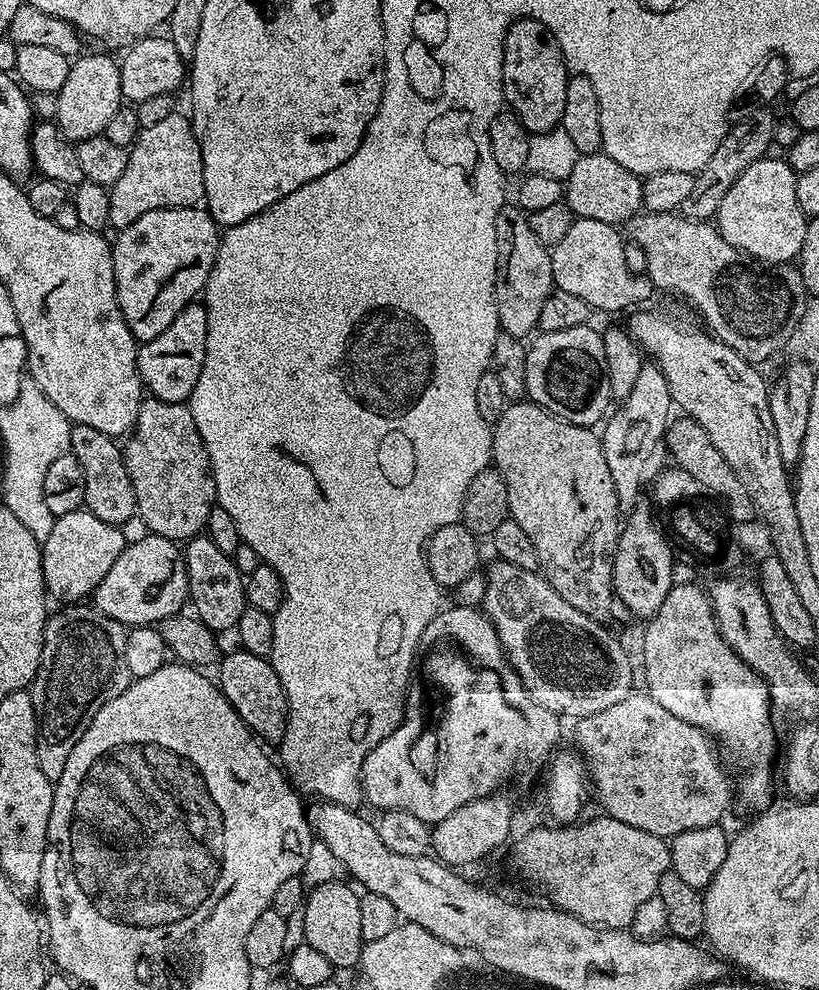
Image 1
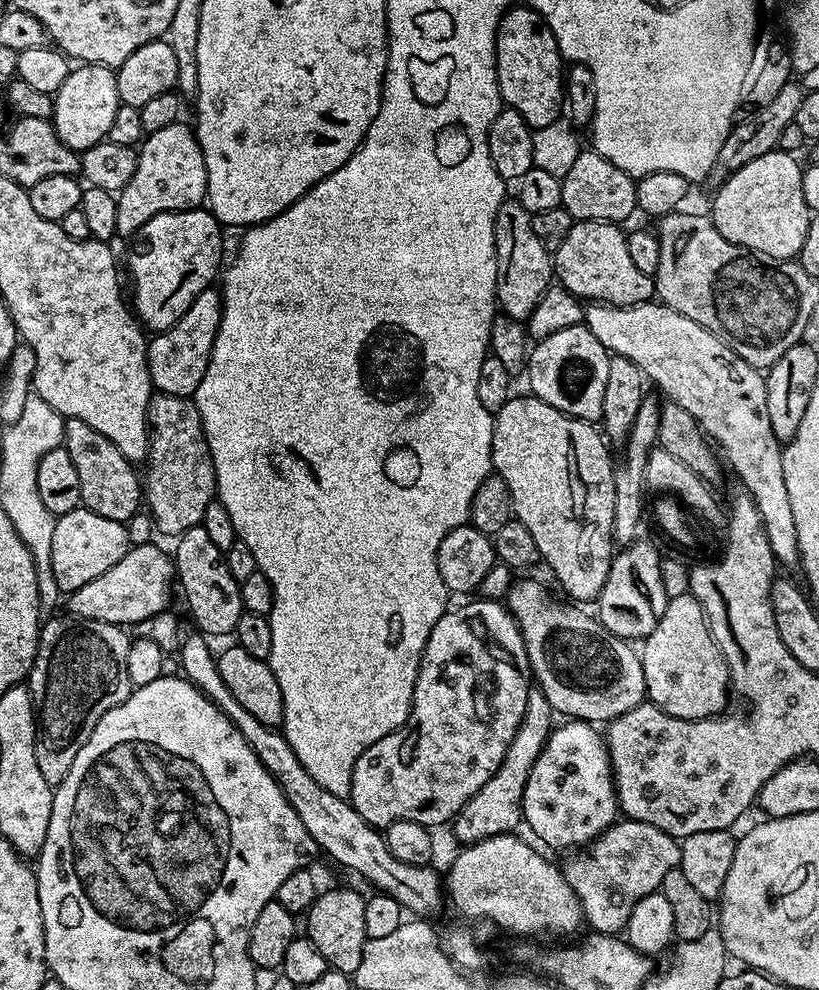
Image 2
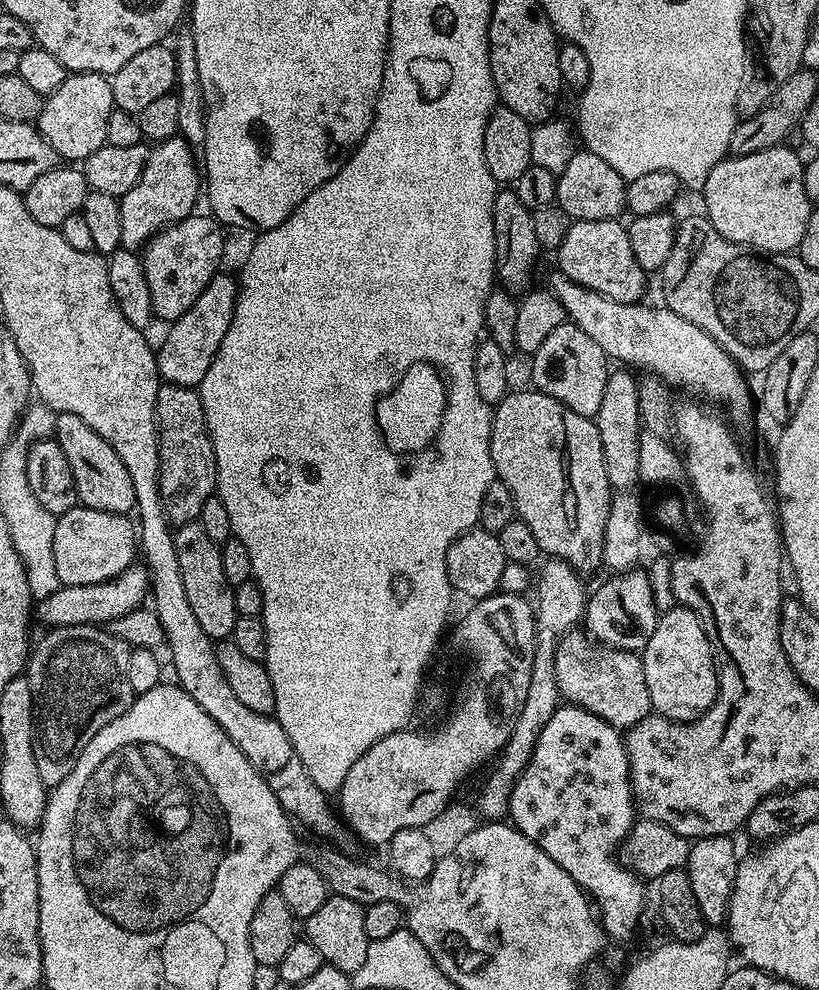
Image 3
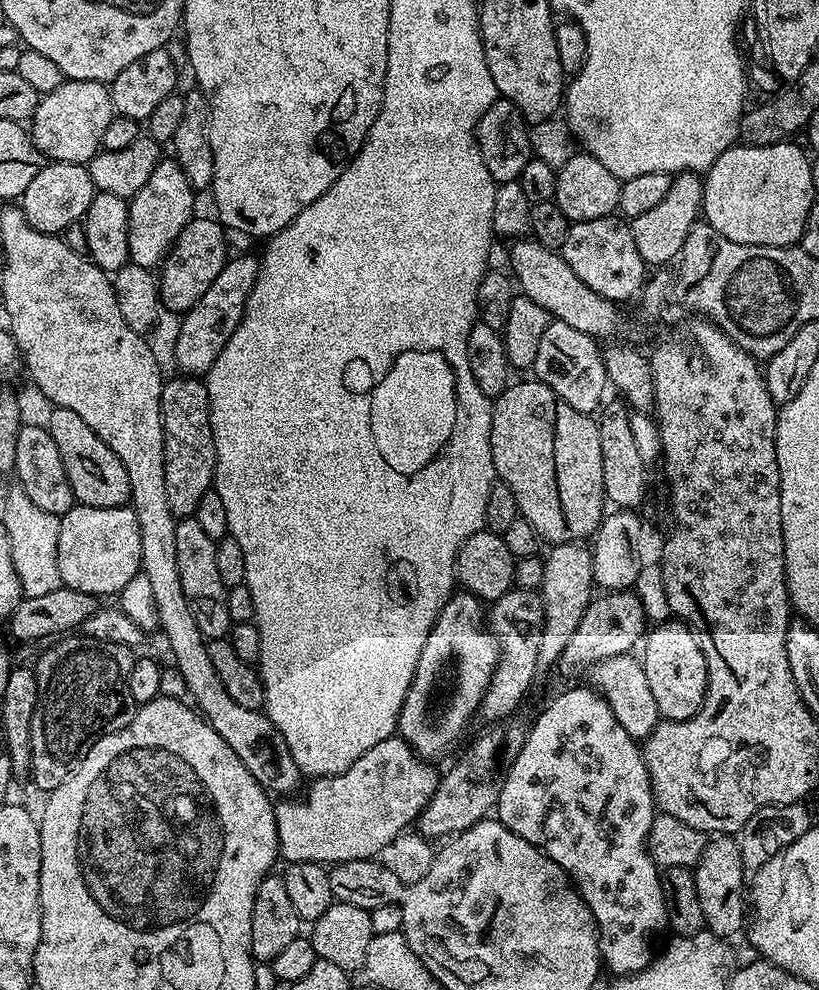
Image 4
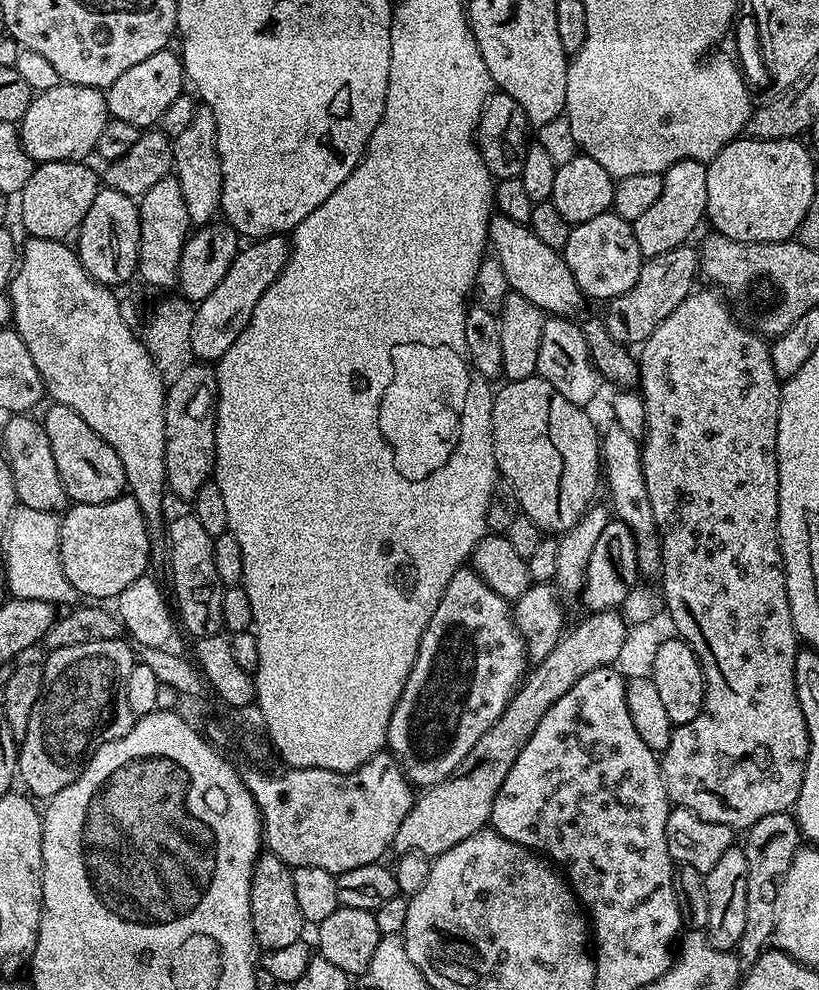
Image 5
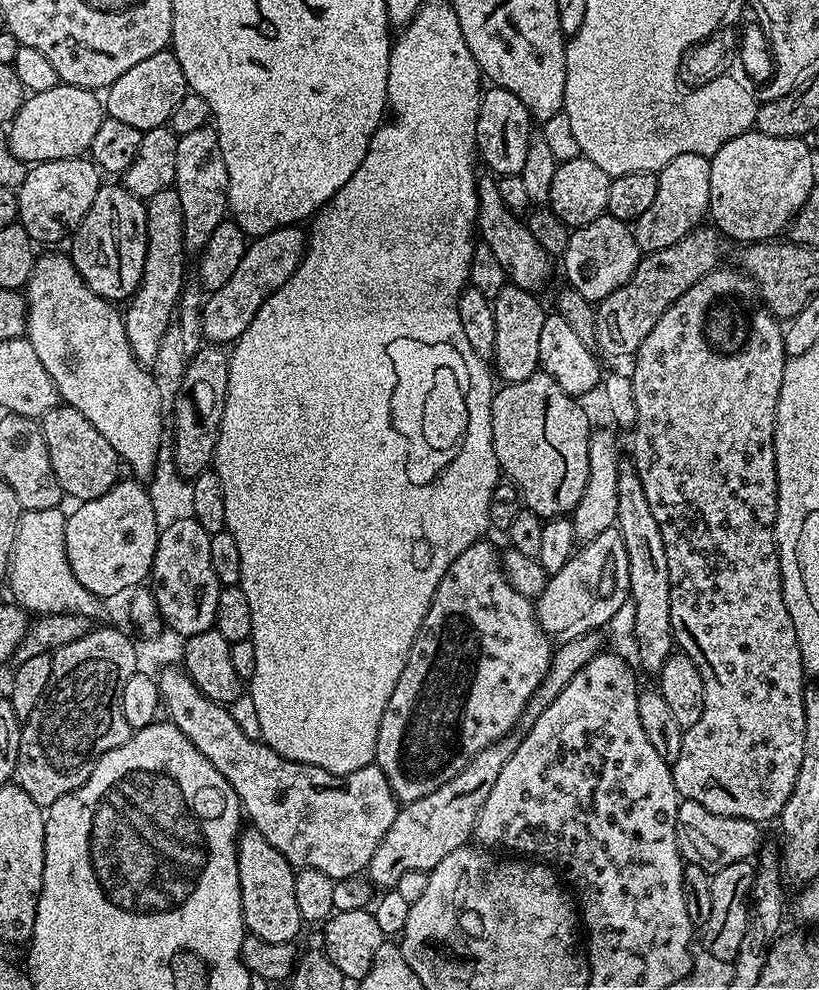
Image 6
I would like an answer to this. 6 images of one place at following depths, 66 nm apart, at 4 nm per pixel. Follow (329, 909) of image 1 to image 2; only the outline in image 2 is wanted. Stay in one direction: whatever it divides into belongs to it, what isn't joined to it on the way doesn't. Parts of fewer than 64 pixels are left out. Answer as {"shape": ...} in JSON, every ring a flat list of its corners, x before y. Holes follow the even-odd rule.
{"shape":[[328,888,319,893,316,901,310,905,306,913,308,919,307,939,318,946,322,958,326,958,329,969,345,974,353,974,362,961,362,950,366,934,365,897,359,896,352,888]]}

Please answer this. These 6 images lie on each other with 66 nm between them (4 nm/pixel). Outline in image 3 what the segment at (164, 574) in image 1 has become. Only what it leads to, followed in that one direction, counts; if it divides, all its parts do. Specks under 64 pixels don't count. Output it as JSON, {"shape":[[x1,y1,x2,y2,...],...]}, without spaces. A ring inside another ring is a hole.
{"shape":[[134,562,122,574,112,580,98,582,90,586,60,587,57,592,50,594,50,598,35,601,34,616,40,619,45,629,74,626,75,624,107,625,109,620,117,620,122,614,130,614,141,607,150,596,150,577,148,569,143,563]]}

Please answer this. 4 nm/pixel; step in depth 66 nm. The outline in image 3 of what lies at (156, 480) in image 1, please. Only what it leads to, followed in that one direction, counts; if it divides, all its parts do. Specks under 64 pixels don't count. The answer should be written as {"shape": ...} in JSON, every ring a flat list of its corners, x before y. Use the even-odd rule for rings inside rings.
{"shape":[[161,383,156,392,156,426,160,437,160,497,164,503,164,515,172,526,199,521,202,508,216,492,216,455,210,442,199,391,196,388]]}

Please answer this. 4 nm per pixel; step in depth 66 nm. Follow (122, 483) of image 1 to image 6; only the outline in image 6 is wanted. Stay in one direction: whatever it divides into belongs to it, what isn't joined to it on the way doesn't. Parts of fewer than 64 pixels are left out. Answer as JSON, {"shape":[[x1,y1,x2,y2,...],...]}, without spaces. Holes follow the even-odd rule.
{"shape":[[59,403,51,408,45,416,39,417,38,423,42,430,42,438,46,438,46,450,50,450,50,466,54,466,54,478,62,486,65,497,73,501,83,502,93,500,106,490,110,490,120,479,122,473,122,461,120,455,90,426,78,410,74,410,69,404]]}

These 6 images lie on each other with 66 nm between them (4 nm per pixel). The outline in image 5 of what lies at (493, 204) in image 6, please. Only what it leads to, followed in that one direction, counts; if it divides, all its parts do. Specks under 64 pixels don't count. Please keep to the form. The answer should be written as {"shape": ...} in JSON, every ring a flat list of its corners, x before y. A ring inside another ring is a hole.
{"shape":[[493,215,488,221,488,243,491,251,496,251,493,252,494,258,502,270,506,270,509,289,522,294,522,298,530,298,530,302,546,314,572,318,586,303,586,297,578,282,574,282,574,274,570,274,570,266,566,266,563,255,539,240,538,234,534,234,527,224,514,222,508,216]]}

